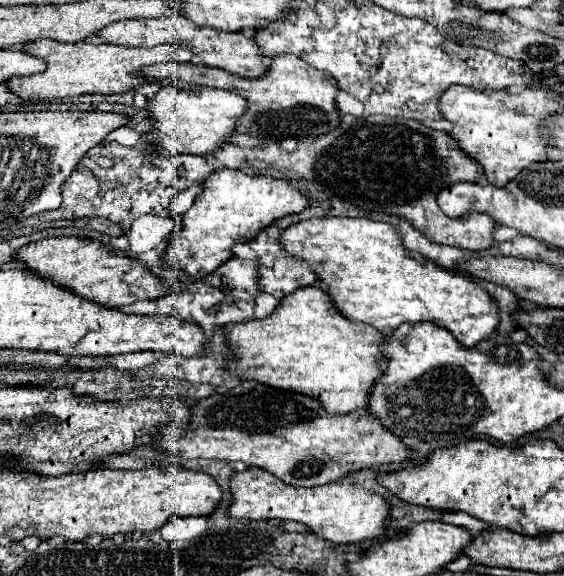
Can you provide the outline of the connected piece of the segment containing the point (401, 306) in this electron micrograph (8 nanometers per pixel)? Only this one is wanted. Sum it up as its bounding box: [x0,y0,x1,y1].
[280,217,498,347]

